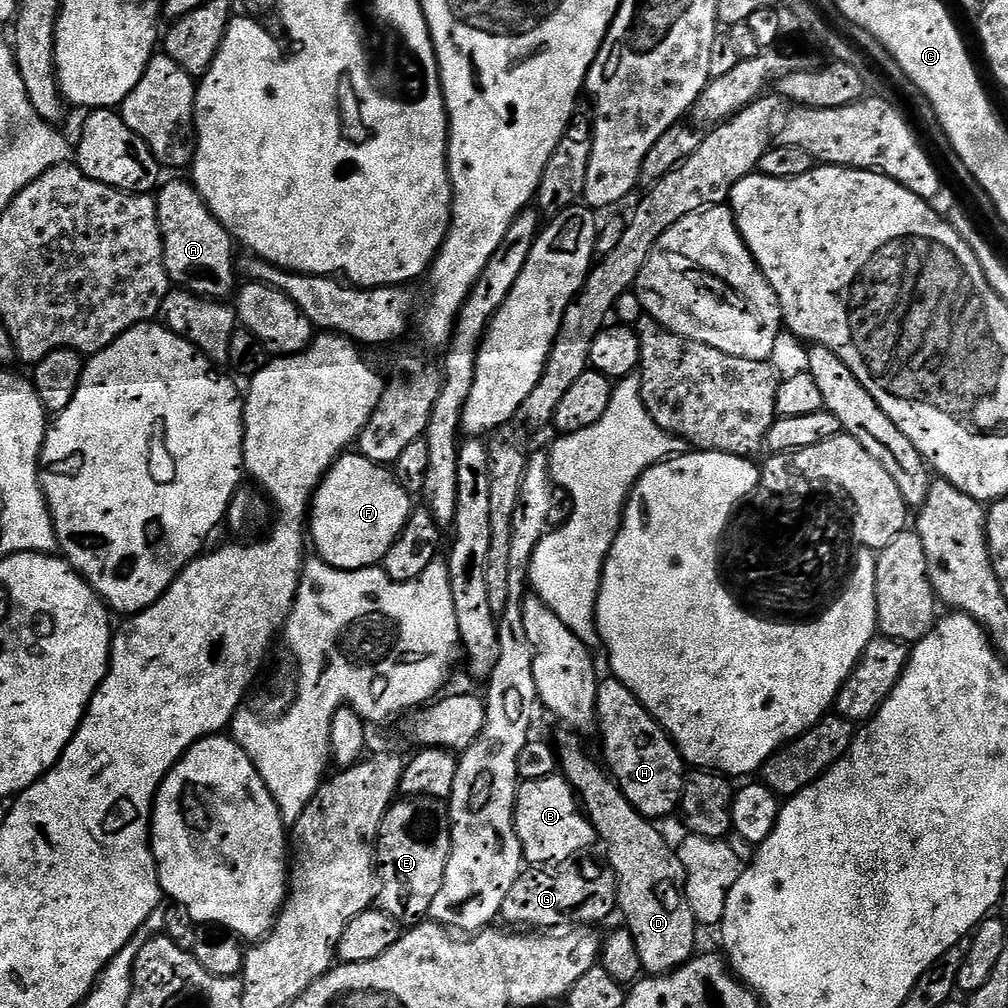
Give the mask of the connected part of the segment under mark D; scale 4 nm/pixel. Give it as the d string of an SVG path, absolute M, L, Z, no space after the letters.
M561 731L558 745L558 768L568 785L576 793L576 799L582 805L582 811L592 823L599 843L604 843L608 851L607 863L616 876L616 903L619 915L624 915L623 923L634 934L634 943L638 946L638 955L642 957L642 966L650 976L665 976L667 972L680 968L686 961L697 955L696 931L698 925L694 918L694 910L690 910L690 902L686 898L686 874L680 861L679 851L668 845L668 840L659 832L657 825L647 820L622 794L619 784L606 771L605 765L596 760L584 749L579 735L571 731Z

